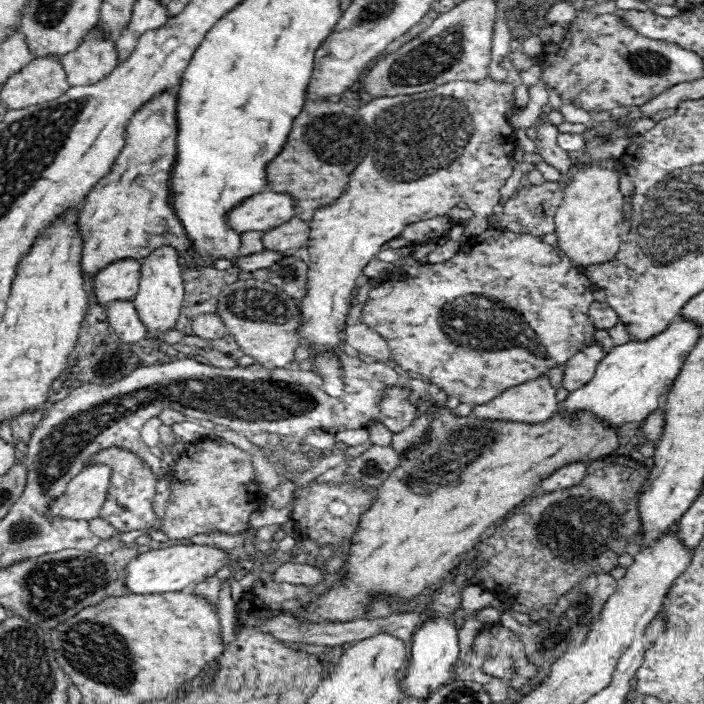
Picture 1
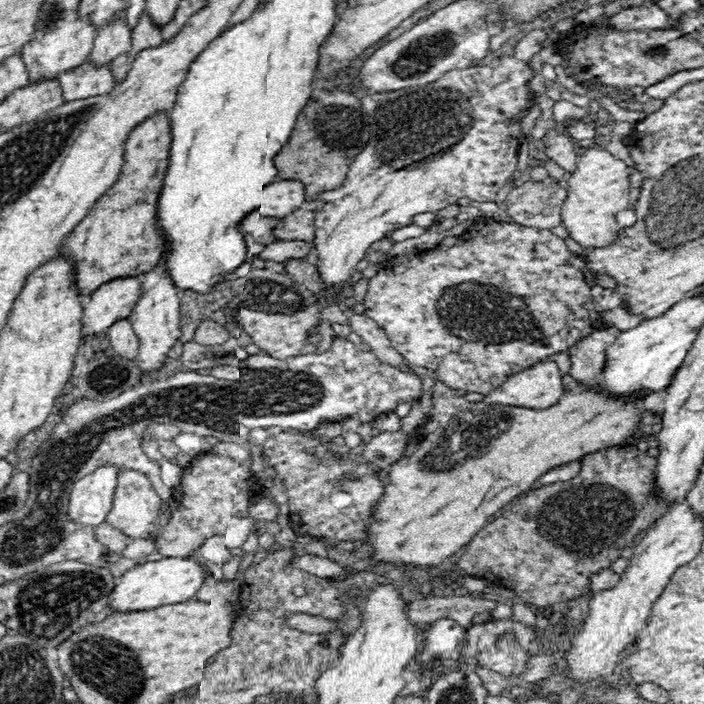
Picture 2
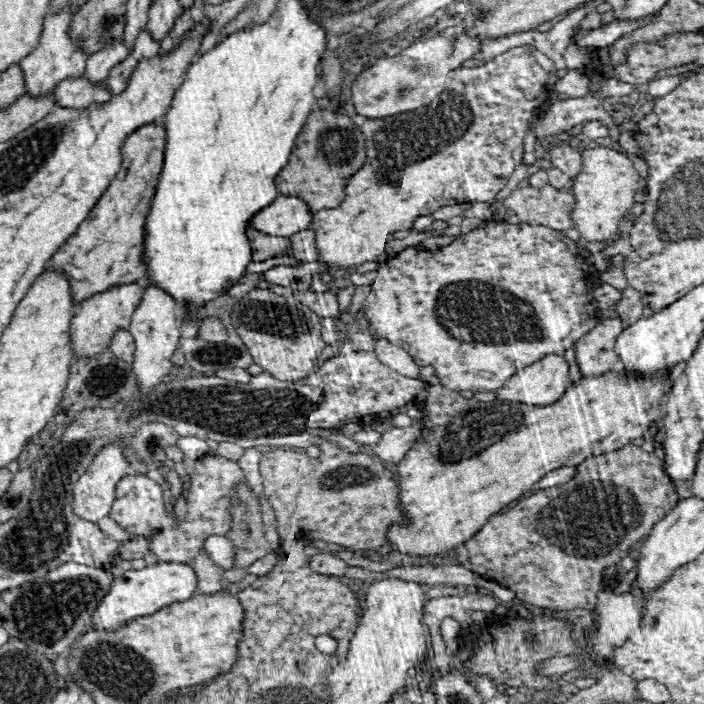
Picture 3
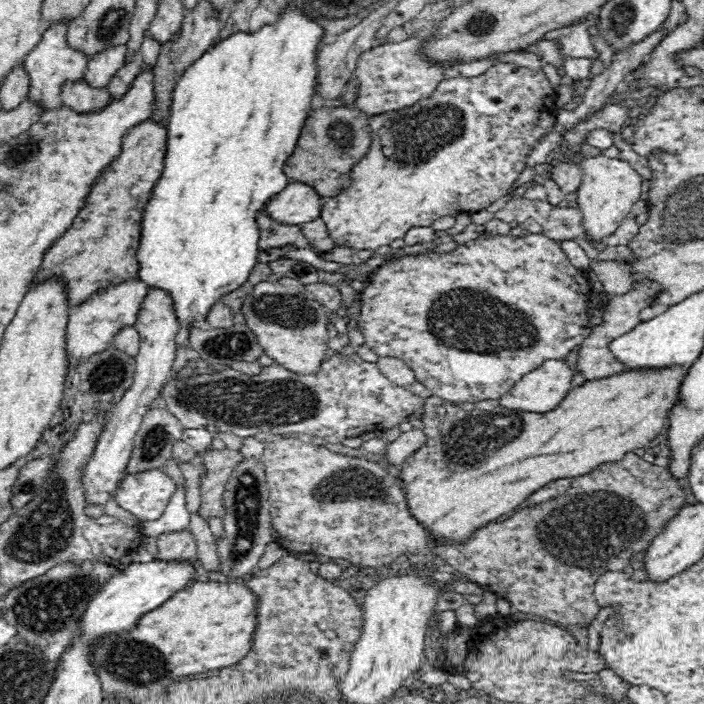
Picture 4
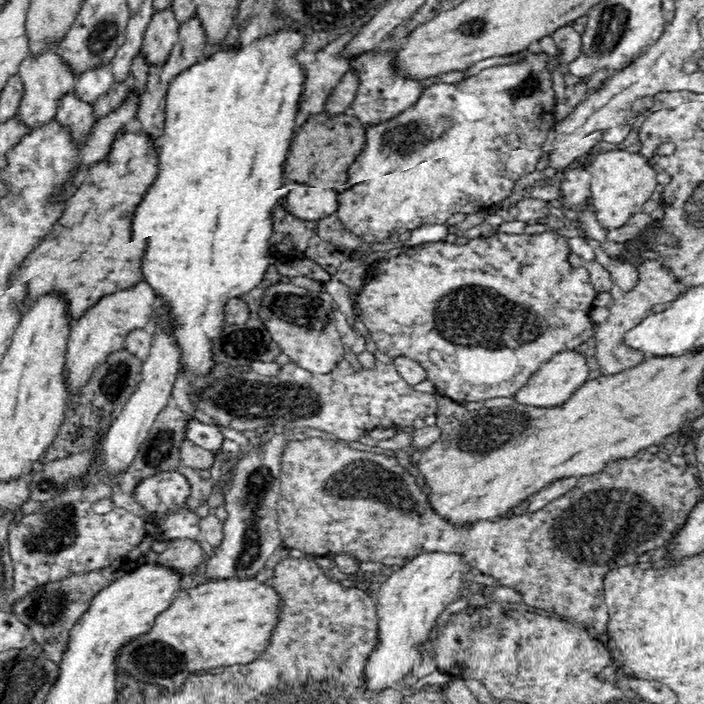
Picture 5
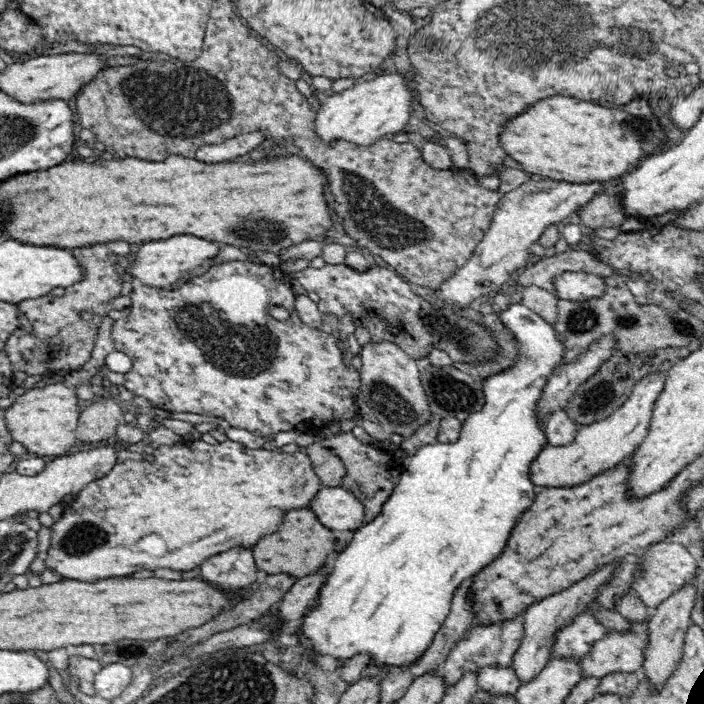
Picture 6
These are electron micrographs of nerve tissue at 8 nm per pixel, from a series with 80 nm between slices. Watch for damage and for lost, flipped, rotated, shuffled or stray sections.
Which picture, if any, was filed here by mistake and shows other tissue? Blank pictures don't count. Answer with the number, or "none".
none

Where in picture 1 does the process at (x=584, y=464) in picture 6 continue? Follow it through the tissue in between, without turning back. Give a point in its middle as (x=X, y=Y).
(x=120, y=280)

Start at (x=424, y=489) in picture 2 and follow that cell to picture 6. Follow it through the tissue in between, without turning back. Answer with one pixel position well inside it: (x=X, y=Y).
(x=268, y=206)

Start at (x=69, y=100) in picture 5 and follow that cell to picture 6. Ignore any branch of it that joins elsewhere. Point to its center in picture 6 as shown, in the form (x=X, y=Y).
(x=540, y=622)

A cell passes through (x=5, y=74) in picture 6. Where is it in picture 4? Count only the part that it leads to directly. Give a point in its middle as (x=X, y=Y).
(x=684, y=542)

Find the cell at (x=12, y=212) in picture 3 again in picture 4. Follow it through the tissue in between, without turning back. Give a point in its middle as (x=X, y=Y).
(x=47, y=174)

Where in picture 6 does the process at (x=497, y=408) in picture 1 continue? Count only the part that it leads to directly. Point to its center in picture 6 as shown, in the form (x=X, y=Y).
(x=160, y=263)

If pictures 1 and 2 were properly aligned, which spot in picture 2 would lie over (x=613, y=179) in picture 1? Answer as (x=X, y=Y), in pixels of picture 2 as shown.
(x=614, y=169)

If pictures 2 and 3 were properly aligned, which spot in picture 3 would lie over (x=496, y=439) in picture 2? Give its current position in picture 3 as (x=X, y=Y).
(x=498, y=439)

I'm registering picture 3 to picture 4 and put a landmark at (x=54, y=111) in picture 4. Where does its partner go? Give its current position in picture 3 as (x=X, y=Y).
(x=51, y=121)

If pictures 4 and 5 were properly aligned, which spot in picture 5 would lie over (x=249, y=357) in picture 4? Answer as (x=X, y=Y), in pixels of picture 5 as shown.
(x=257, y=354)

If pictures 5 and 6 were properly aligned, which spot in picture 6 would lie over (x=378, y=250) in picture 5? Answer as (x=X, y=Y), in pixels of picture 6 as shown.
(x=301, y=439)

